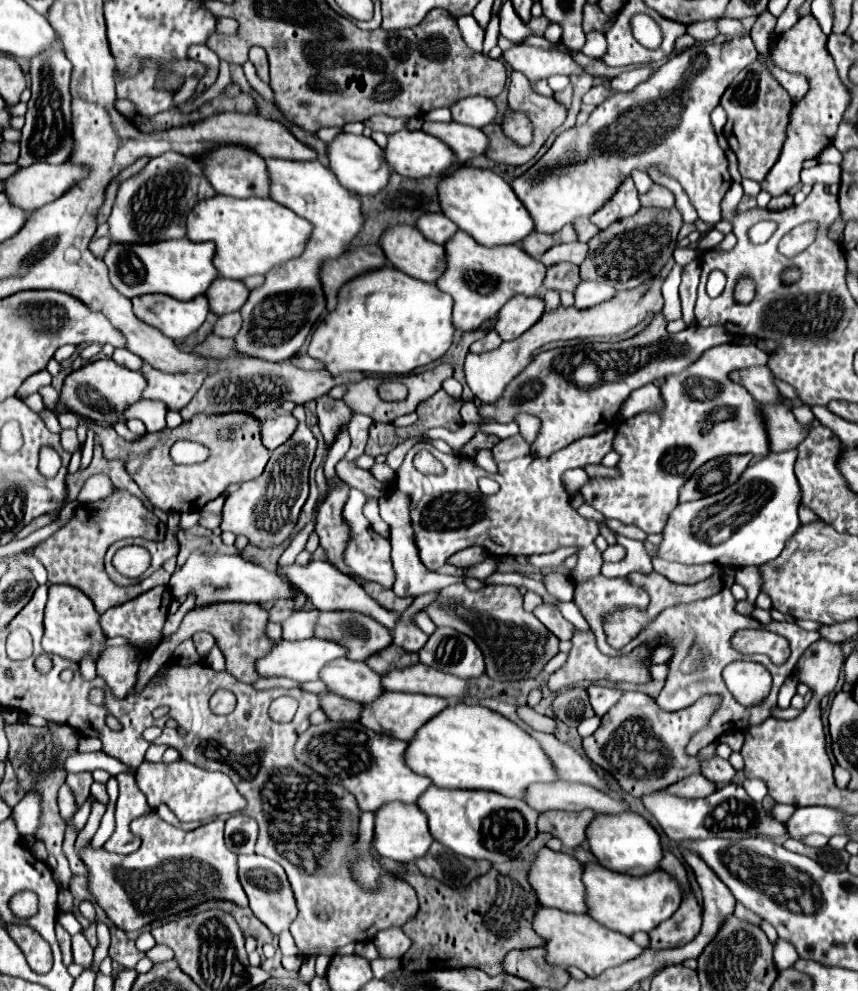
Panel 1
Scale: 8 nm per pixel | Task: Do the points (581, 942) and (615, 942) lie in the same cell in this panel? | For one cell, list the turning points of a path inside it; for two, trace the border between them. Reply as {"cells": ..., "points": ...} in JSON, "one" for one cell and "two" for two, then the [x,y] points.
{"cells":"one","points":[[598,945]]}

